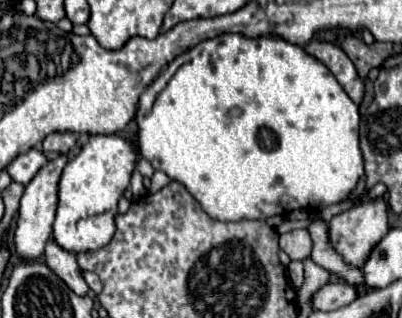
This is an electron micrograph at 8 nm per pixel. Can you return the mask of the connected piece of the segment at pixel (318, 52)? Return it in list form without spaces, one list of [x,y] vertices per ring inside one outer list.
[[[311,41],[305,45],[305,51],[309,55],[313,55],[315,59],[319,59],[339,81],[339,85],[343,87],[343,91],[349,95],[349,99],[353,103],[361,103],[363,93],[365,93],[365,85],[363,79],[359,77],[353,61],[345,55],[345,51],[333,43],[321,43],[321,41]]]

